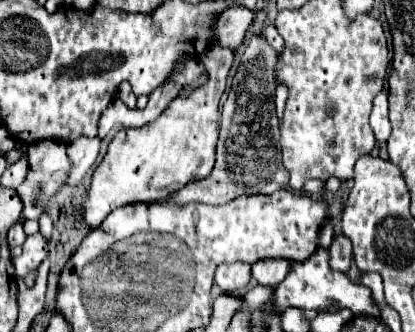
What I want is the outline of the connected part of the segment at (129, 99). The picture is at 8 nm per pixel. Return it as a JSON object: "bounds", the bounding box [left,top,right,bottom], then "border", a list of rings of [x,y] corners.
{"bounds":[118,82,136,108],"border":[[[122,82],[122,86],[118,88],[118,98],[120,98],[128,108],[136,108],[136,96],[132,94],[128,82]]]}

